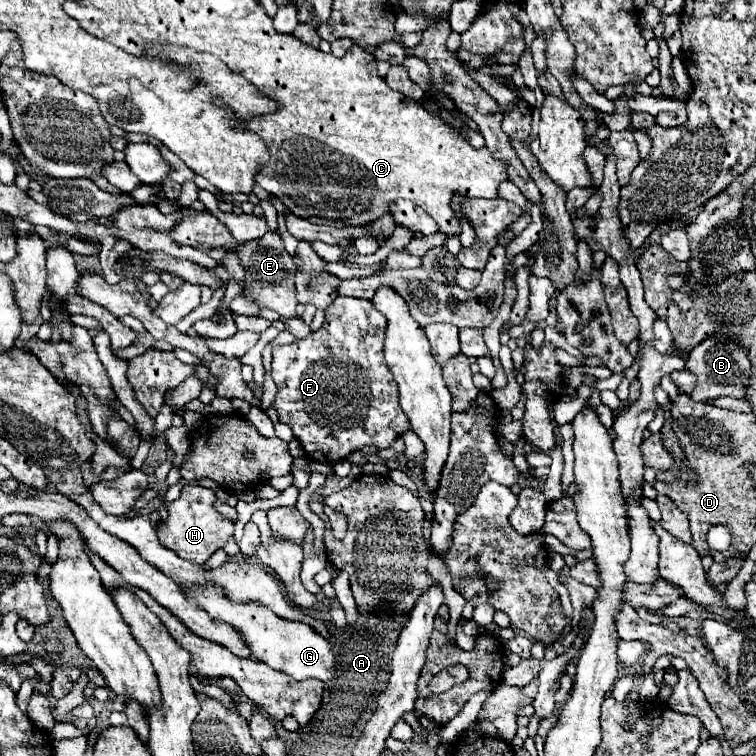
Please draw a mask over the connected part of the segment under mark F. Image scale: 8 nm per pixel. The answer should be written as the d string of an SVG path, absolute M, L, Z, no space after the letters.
M336 298L336 302L328 306L326 320L318 332L274 350L272 380L278 386L274 410L278 412L278 420L292 428L310 460L336 464L350 452L362 450L370 444L376 448L390 448L394 438L410 430L410 422L398 404L396 380L384 362L384 330L386 318L370 300Z

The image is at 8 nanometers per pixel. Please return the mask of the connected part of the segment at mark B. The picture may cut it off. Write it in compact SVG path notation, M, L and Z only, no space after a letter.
M714 336L698 344L688 360L686 368L698 378L694 390L692 390L692 400L706 402L718 396L732 396L732 398L742 398L744 400L744 384L748 382L748 372L750 372L750 360L748 360L748 350L738 348L730 338L726 336Z

